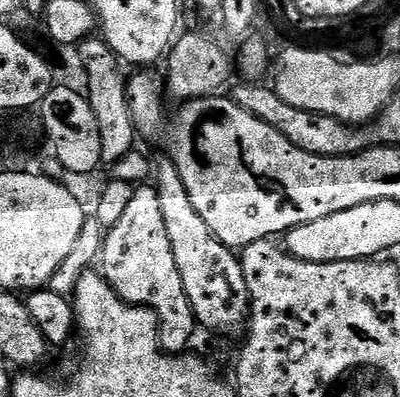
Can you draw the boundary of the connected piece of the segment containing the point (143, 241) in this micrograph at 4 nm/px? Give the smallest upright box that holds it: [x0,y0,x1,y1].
[99,185,199,354]

